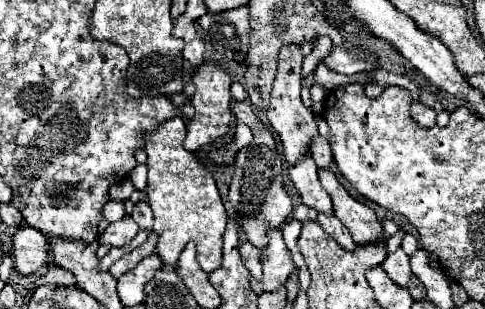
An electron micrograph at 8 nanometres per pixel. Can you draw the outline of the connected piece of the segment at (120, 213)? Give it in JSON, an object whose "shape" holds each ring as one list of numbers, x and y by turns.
{"shape":[[108,201,108,207,104,207,104,217,108,221,120,221,124,215,124,201]]}

